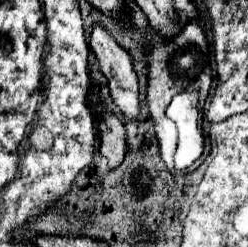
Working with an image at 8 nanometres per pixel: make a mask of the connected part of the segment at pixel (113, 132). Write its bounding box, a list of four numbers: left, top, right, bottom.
[99,113,127,169]

